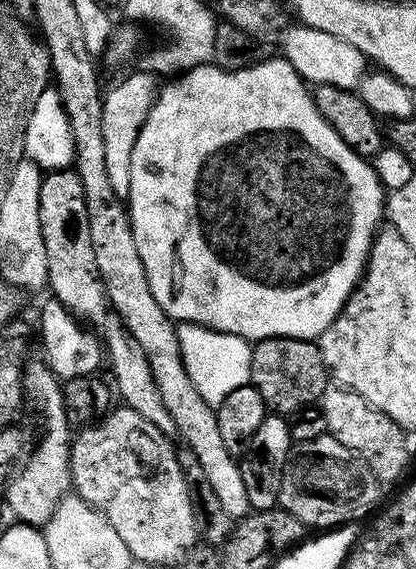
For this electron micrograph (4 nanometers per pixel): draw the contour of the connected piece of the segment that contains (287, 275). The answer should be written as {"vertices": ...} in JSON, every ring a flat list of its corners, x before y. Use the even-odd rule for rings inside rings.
{"vertices":[[282,56,275,57,268,59,265,57,263,60,257,60,251,66,241,70,223,70,221,66,215,64,194,67,192,70,187,70,179,76,165,81,168,83,165,86,163,83,159,87,156,103,150,108,150,112,138,132,138,140,134,140,134,152,130,152,130,192,126,199,126,209,129,218,132,219,134,244,138,244,138,256,142,256,142,268,146,268,146,280,150,280,150,292,154,292,154,300,158,300,162,312,166,312,169,318,177,323,192,322,194,325,204,326,220,333,236,334,247,340,262,338,307,338,316,340,319,339,321,332,336,319,338,312,344,307,346,300,360,282,360,277,364,275,364,268,368,265,368,253,372,247,372,240,375,238,377,229,382,222,380,214,382,218,386,210,386,191,381,186,376,175,376,169,372,166,371,161,363,158,358,152,354,152,350,148,350,144,346,144,346,140,342,140,342,136,338,136,338,132,334,132,334,128,330,128,330,124,326,124,326,120,318,112,309,87,301,78,300,73]]}

